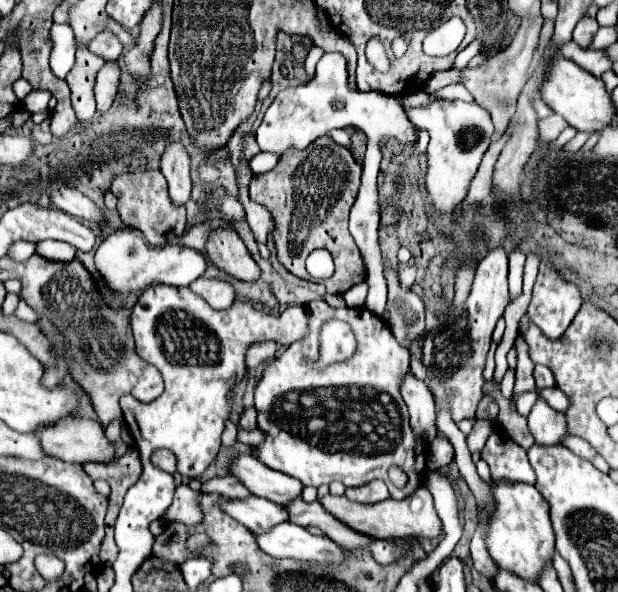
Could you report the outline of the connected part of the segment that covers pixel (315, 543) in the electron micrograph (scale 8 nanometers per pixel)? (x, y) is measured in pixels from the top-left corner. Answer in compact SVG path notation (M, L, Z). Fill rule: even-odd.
M281 522L269 532L255 534L255 540L259 548L273 558L309 560L319 564L339 564L345 560L343 550L333 540L327 536L313 536L291 522Z

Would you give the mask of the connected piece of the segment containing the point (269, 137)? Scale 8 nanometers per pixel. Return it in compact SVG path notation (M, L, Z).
M339 52L323 54L317 64L315 78L307 84L285 88L277 94L267 108L261 126L257 128L257 144L261 152L273 152L277 156L289 150L303 150L319 136L325 136L333 128L357 126L369 138L369 154L379 154L379 140L385 136L397 138L403 146L411 146L417 140L417 128L407 120L403 108L395 96L381 92L353 92L347 86L347 62Z

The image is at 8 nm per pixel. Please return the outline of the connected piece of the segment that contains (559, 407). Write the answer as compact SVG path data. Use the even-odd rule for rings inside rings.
M557 387L540 389L537 392L556 411L565 412L570 406L569 398Z

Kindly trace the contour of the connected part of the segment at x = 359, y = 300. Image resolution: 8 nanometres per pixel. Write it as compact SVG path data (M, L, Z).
M361 282L361 284L353 286L351 290L347 290L343 294L343 298L345 298L345 302L347 302L349 308L359 308L359 306L363 306L365 294L367 294L367 282Z

